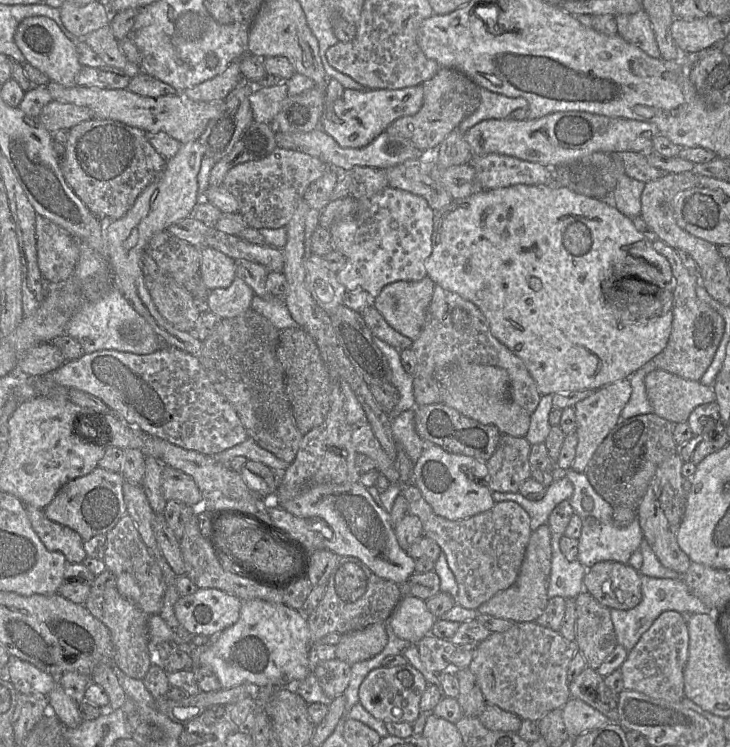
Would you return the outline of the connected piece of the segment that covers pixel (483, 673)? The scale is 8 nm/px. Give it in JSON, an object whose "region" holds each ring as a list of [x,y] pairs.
{"region":[[[535,621],[521,622],[515,623],[507,631],[491,633],[480,642],[469,669],[474,674],[487,704],[514,713],[522,720],[538,721],[549,711],[561,709],[570,699],[568,667],[577,651],[576,642],[568,641],[559,631],[541,626]]]}

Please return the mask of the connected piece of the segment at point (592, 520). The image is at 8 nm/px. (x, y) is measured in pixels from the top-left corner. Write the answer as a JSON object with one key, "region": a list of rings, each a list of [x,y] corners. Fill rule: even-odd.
{"region":[[[570,467],[566,472],[566,477],[574,486],[570,504],[574,514],[577,514],[583,523],[579,537],[577,560],[587,569],[601,561],[616,561],[627,564],[632,553],[639,549],[644,539],[638,517],[626,527],[616,527],[612,518],[613,507],[594,490],[586,474],[576,472]],[[585,496],[589,496],[593,500],[593,508],[590,511],[586,511],[582,506],[582,500]]]}

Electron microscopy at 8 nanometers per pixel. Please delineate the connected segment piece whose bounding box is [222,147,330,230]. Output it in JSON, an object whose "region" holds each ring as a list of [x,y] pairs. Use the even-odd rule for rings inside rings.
{"region":[[[277,147],[270,155],[244,162],[231,168],[222,186],[239,204],[241,214],[248,227],[255,229],[277,229],[290,222],[300,200],[309,185],[324,175],[329,166],[306,153]]]}

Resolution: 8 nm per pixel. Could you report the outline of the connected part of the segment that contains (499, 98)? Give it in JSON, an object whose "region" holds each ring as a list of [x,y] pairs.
{"region":[[[480,87],[481,102],[473,114],[465,118],[459,125],[461,132],[488,119],[506,119],[518,108],[528,108],[528,102],[523,97],[511,98]]]}

